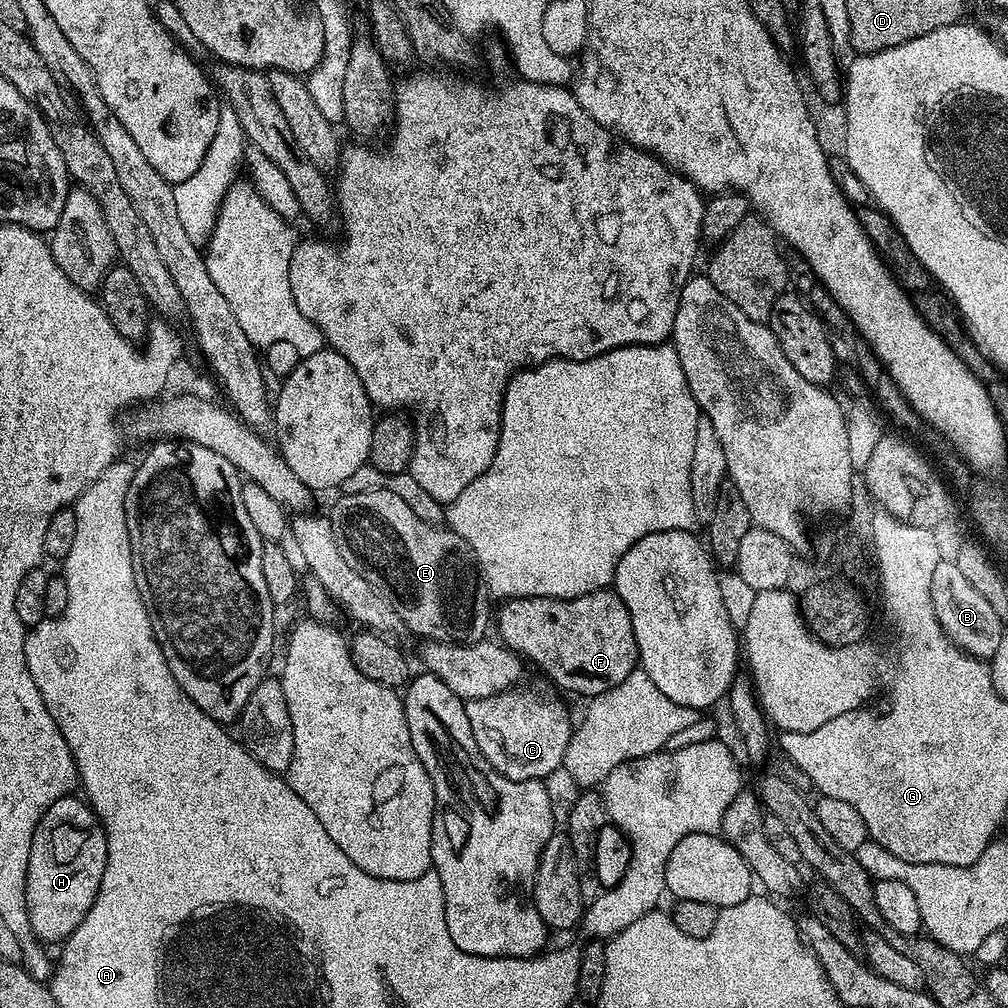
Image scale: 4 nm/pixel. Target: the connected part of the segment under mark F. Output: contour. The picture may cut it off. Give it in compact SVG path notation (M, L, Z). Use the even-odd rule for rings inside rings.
M602 590L602 634L594 630L594 624L588 628L588 620L598 616L600 622L600 604L582 602L582 622L574 626L574 614L570 601L545 596L531 596L506 600L499 605L500 613L495 613L494 628L500 631L499 639L505 648L515 652L529 665L537 664L554 683L568 692L577 692L583 698L591 698L618 686L638 668L636 639L630 634L631 622L628 612L620 612L616 600L608 600L608 590L604 598ZM608 618L612 624L608 624ZM612 628L612 630L608 630ZM628 628L628 630L624 630Z

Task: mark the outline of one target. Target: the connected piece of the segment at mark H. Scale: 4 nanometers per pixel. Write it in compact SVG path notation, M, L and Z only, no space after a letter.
M76 794L63 796L46 810L38 822L28 851L26 906L32 935L41 942L63 942L78 930L90 906L94 906L98 886L102 886L108 857L104 825L87 800Z

